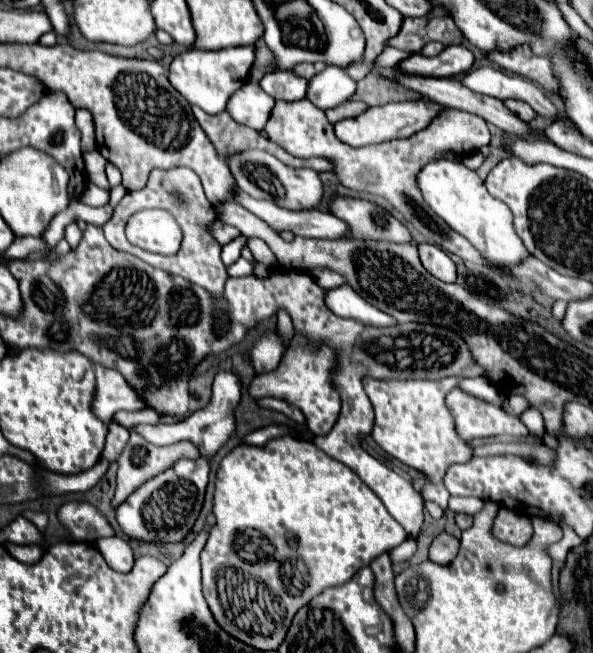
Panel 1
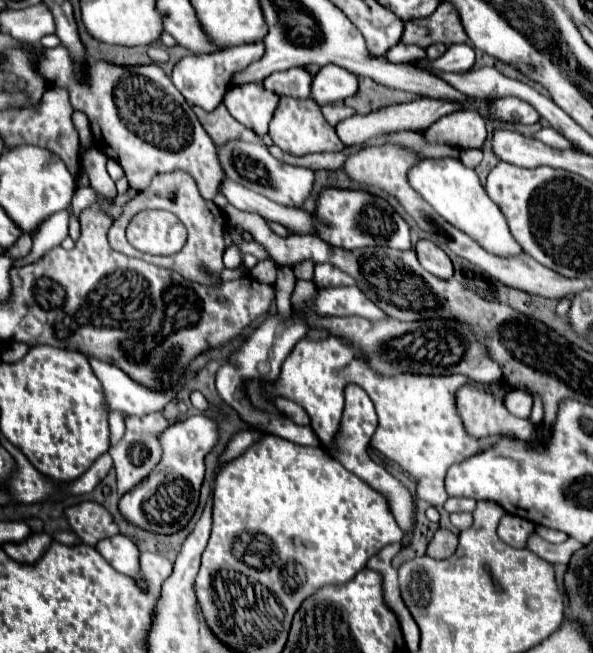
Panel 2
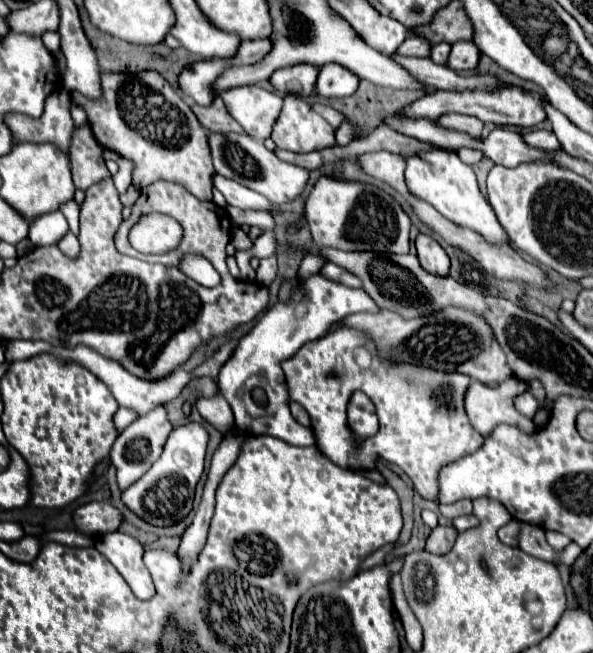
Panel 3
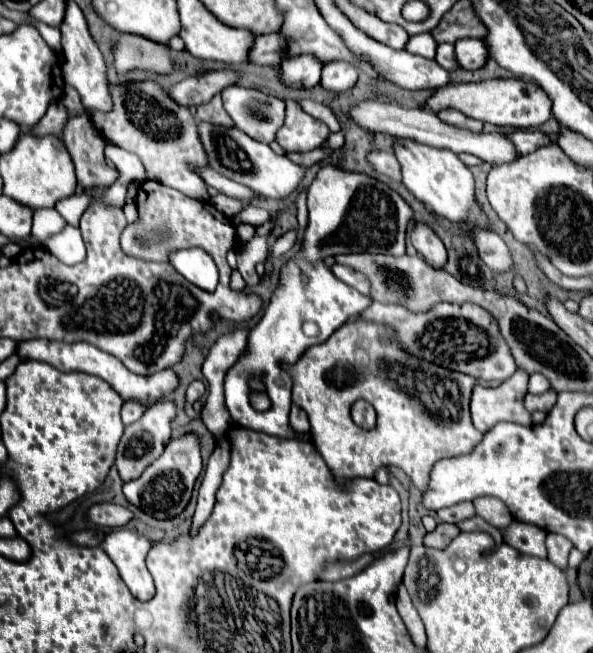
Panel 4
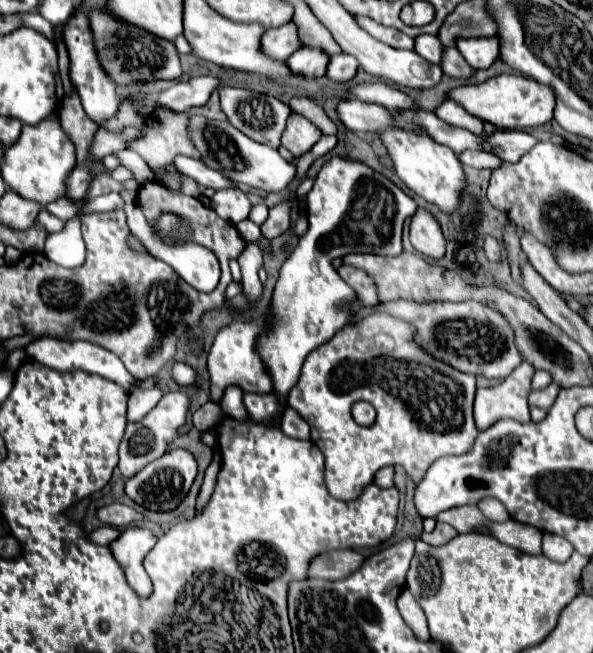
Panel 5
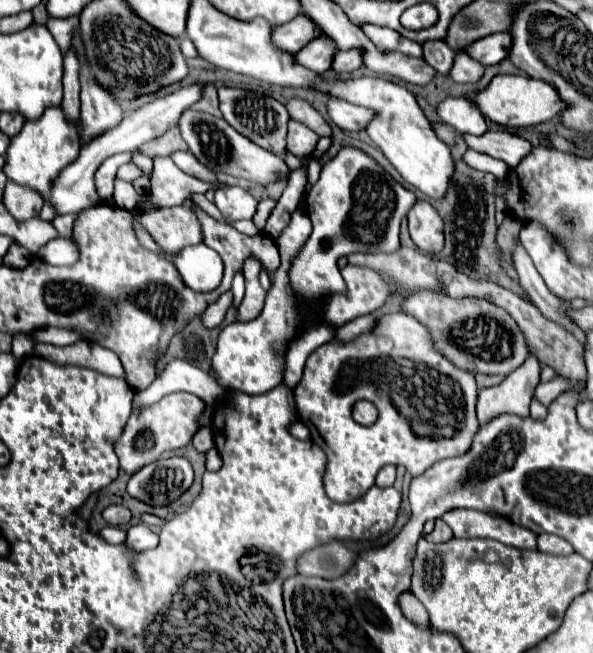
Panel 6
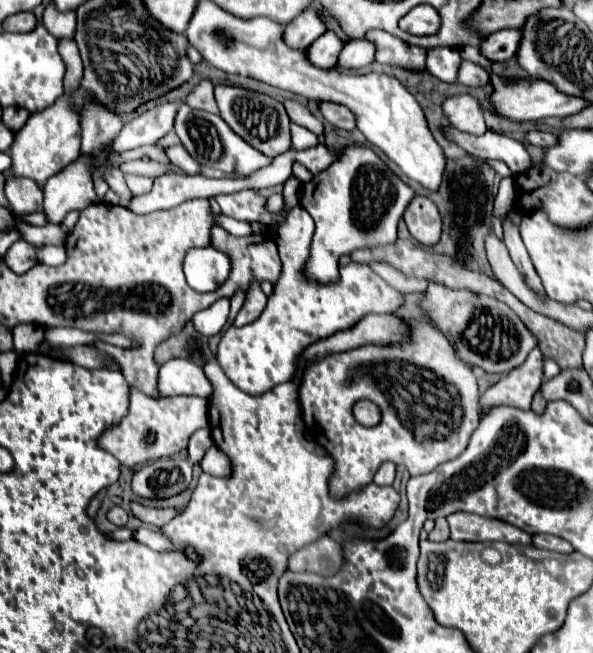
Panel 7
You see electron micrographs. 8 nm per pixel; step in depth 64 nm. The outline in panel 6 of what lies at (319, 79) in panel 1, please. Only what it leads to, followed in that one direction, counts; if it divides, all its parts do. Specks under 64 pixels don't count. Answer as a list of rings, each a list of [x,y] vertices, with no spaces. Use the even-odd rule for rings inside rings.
[[[352,48],[352,50],[346,50],[346,52],[336,52],[336,60],[332,64],[332,68],[336,72],[354,72],[356,68],[360,68],[364,64],[362,60],[362,52],[360,48]]]

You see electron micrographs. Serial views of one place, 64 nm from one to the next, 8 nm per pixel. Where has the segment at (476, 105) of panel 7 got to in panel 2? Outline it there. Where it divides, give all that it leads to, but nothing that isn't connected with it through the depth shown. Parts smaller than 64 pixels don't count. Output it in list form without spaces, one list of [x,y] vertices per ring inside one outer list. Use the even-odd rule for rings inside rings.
[[[452,112],[432,124],[424,138],[456,148],[482,148],[486,140],[486,122],[476,112]]]

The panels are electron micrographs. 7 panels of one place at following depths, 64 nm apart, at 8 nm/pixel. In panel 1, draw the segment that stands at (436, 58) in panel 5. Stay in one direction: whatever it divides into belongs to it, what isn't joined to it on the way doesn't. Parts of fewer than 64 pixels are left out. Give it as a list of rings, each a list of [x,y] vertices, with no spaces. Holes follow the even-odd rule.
[[[386,46],[384,52],[376,58],[376,64],[388,64],[388,68],[400,64],[402,60],[406,60],[408,56],[412,56],[412,52],[406,52],[406,50],[400,50],[400,48],[392,48],[392,46]]]

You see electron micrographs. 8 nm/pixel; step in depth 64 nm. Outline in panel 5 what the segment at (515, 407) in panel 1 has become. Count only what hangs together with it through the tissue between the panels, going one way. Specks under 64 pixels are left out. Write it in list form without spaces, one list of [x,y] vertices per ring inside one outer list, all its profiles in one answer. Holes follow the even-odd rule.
[[[550,382],[550,384],[548,384],[546,388],[542,388],[542,390],[534,390],[534,392],[530,392],[530,404],[548,410],[548,408],[554,404],[554,400],[556,400],[558,390],[560,390],[560,386],[558,386],[556,382]]]

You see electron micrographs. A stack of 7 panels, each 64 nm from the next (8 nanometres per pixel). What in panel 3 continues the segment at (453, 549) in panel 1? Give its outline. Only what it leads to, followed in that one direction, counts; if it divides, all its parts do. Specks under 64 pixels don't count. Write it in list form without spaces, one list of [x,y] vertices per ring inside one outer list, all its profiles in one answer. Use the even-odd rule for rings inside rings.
[[[436,526],[432,534],[426,538],[426,550],[432,554],[446,554],[452,550],[452,544],[458,536],[454,526]]]

